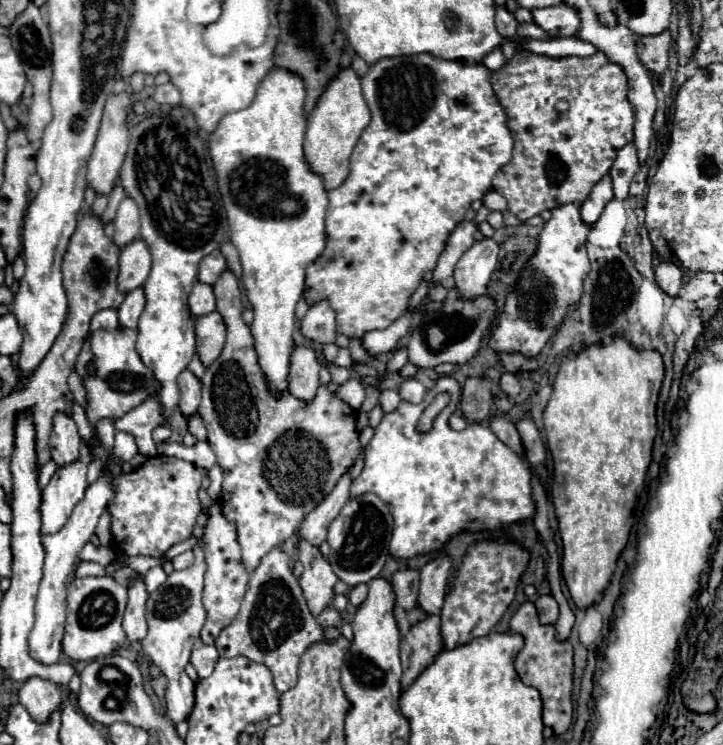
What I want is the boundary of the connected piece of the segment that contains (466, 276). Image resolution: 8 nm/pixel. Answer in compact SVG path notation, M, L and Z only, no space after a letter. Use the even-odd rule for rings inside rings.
M482 238L464 252L454 270L456 288L462 298L476 298L486 292L488 280L498 266L500 246L494 238Z

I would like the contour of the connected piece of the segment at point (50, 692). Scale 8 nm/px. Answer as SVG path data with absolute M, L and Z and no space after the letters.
M32 676L20 688L18 700L36 722L46 724L50 720L50 714L60 708L62 692L54 682Z

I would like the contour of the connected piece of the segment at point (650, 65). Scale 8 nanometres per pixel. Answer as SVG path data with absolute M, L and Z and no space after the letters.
M668 30L654 36L638 36L638 42L636 42L640 62L656 76L662 76L662 72L668 66L668 48L670 48Z

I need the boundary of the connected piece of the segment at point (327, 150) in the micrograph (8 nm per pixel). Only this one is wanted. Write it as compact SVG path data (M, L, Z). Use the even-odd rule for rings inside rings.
M340 68L340 72L328 82L326 90L318 98L316 108L308 116L308 130L304 136L304 154L310 168L324 176L326 190L338 188L348 176L348 160L360 134L370 124L370 108L362 96L360 76L352 68Z

